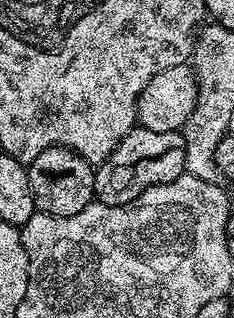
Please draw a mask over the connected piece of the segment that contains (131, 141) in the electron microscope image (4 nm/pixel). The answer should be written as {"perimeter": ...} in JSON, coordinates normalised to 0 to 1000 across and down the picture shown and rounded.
{"perimeter":[[[573,403],[504,450],[504,462],[410,535],[406,629],[436,645],[551,645],[607,601],[662,582],[726,575],[795,538],[795,462],[782,415],[679,418]]]}

